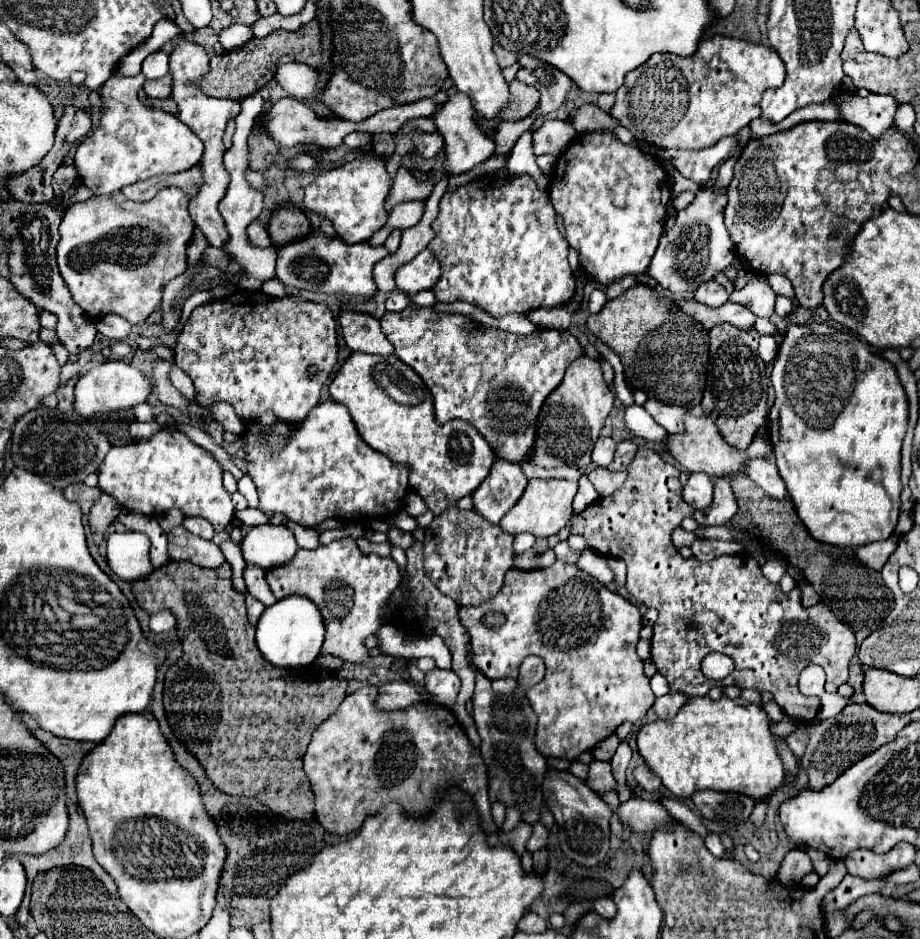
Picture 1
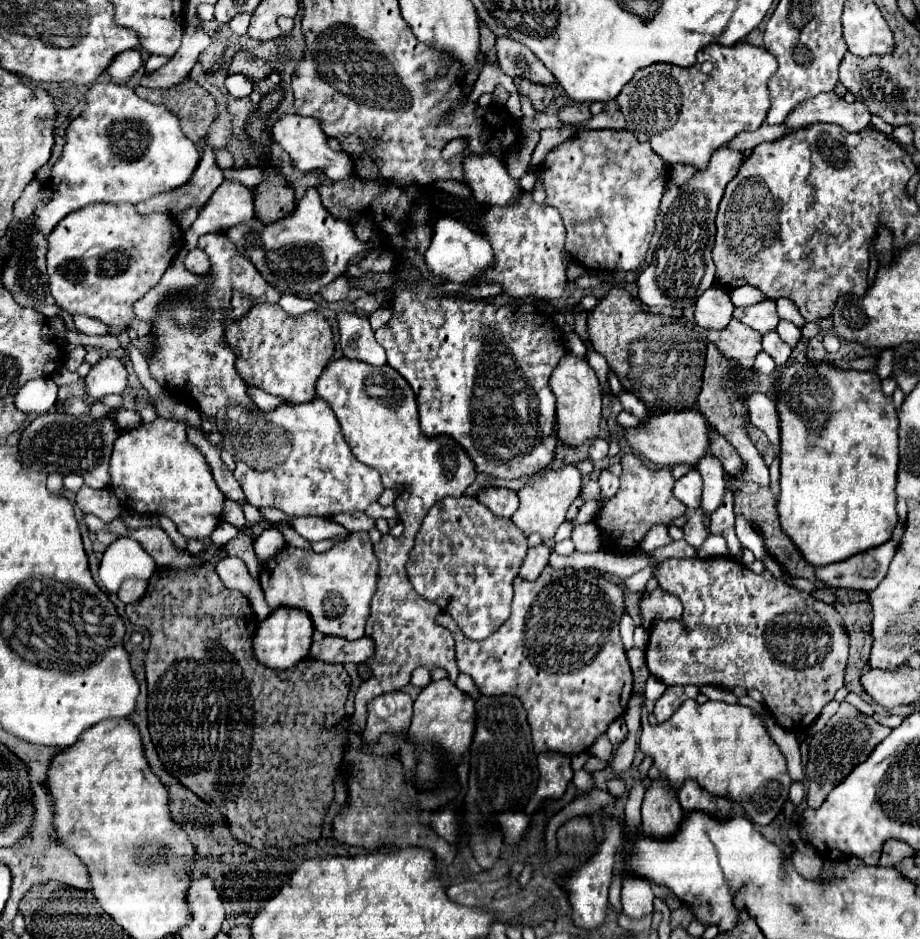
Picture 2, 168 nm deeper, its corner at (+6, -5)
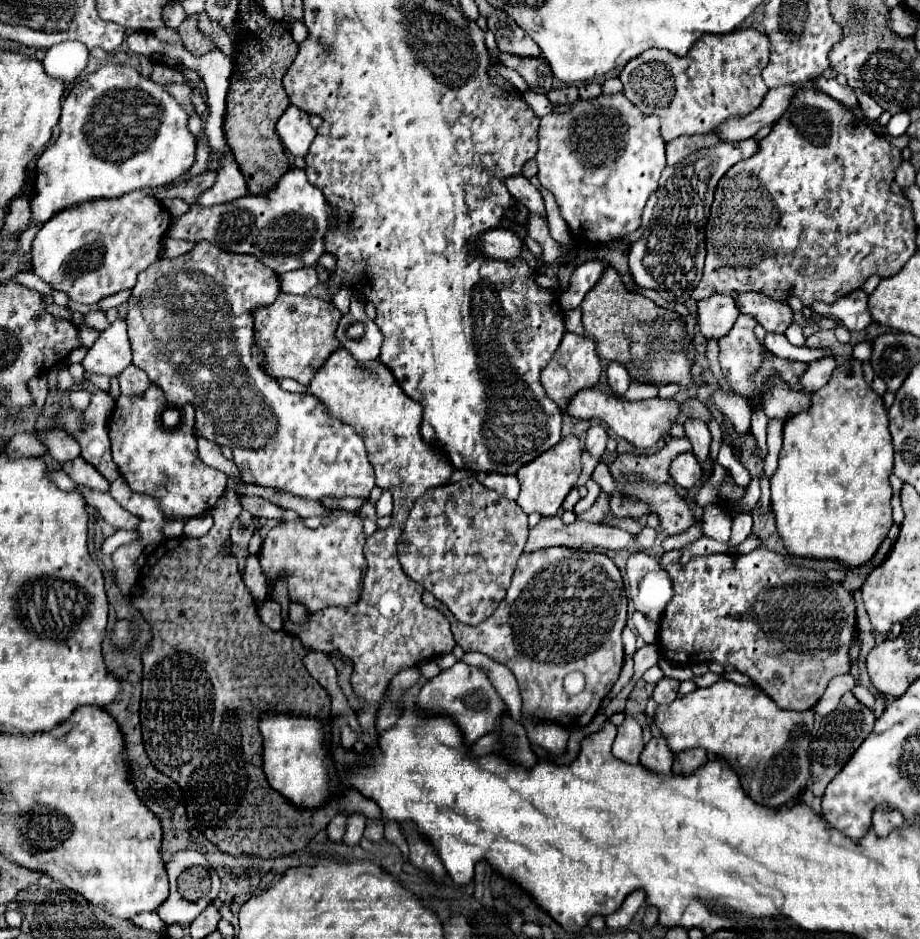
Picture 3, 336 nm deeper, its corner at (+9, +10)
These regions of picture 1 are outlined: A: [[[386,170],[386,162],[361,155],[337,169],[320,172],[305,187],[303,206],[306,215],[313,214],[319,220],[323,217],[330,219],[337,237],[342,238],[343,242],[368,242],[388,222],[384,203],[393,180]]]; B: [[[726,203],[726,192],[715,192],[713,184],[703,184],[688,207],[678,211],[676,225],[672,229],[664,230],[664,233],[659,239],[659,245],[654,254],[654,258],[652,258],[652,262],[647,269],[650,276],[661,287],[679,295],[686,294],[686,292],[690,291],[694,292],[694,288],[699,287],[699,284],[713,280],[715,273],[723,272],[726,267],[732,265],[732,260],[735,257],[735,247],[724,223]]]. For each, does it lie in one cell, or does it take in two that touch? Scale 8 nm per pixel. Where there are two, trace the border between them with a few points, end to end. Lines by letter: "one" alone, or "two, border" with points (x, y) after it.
A: one
B: one

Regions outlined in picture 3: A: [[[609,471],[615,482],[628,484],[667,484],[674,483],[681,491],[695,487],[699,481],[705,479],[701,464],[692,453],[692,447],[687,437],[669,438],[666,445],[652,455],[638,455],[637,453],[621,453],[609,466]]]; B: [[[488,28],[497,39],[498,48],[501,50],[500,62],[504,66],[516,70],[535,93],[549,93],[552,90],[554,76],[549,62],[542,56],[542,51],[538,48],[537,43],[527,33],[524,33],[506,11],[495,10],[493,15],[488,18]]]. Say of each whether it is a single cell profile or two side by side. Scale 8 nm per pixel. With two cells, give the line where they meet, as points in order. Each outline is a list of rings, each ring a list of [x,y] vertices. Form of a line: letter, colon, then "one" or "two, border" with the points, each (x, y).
A: two, border (691, 450), (681, 452), (670, 463), (668, 473), (671, 481)
B: two, border (501, 52), (523, 56), (541, 56)

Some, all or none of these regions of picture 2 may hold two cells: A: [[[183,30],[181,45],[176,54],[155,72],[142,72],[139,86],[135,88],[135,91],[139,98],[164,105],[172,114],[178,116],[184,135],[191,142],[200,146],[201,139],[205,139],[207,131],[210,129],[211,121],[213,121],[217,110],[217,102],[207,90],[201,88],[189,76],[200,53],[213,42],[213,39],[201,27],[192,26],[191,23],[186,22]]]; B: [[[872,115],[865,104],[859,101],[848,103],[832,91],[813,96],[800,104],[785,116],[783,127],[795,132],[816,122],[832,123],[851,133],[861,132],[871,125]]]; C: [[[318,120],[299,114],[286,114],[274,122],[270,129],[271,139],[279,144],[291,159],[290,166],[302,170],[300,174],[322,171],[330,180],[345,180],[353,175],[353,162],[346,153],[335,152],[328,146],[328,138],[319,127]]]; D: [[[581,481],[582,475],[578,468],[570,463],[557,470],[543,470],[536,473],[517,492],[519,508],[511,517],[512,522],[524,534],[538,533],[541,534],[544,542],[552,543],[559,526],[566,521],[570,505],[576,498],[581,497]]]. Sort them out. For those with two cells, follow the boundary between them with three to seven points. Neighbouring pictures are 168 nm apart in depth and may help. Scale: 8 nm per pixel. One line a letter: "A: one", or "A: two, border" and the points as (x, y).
A: two, border (188, 78), (185, 78), (179, 84), (166, 88), (146, 88), (139, 85)
B: one
C: one
D: one

